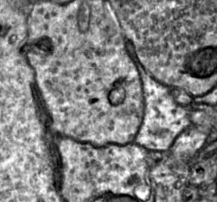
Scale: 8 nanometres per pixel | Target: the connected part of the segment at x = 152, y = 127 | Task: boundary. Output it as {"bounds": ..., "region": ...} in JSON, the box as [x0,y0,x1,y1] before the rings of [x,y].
{"bounds":[125,41,192,152],"region":[[[125,41],[125,47],[137,67],[142,83],[144,115],[134,143],[148,151],[168,152],[177,136],[192,125],[187,106],[180,106],[174,100],[171,88],[157,81],[139,61],[131,41]]]}

